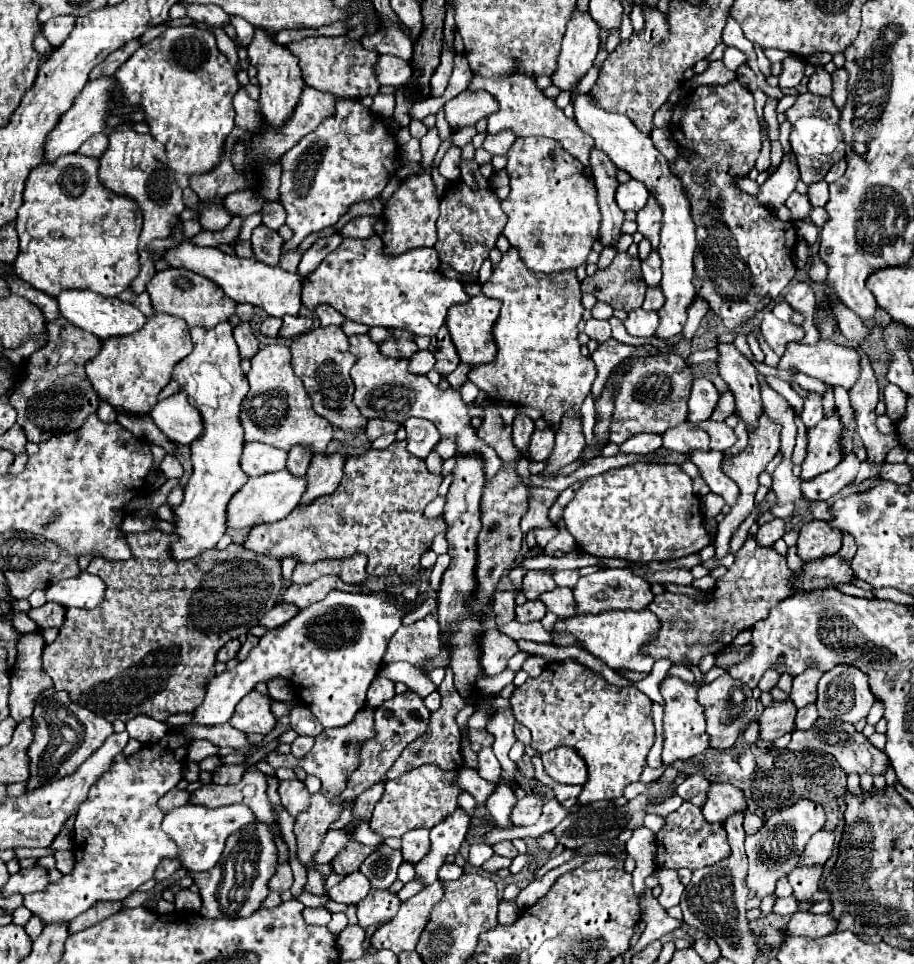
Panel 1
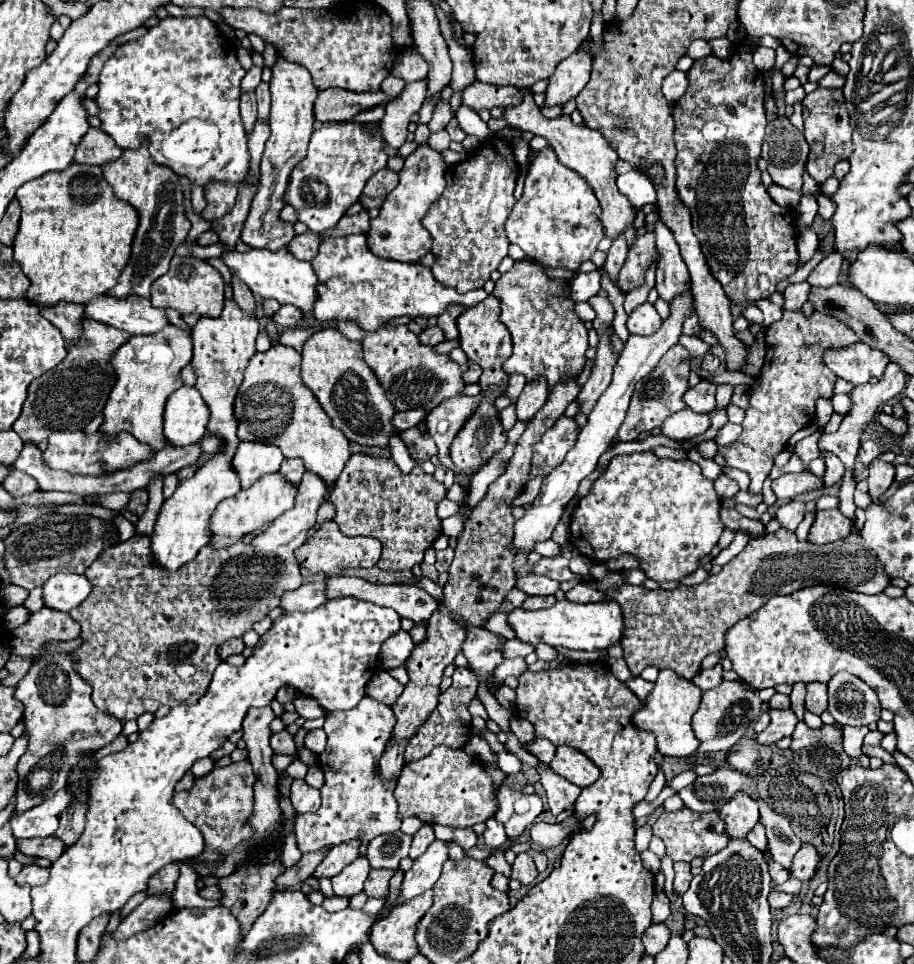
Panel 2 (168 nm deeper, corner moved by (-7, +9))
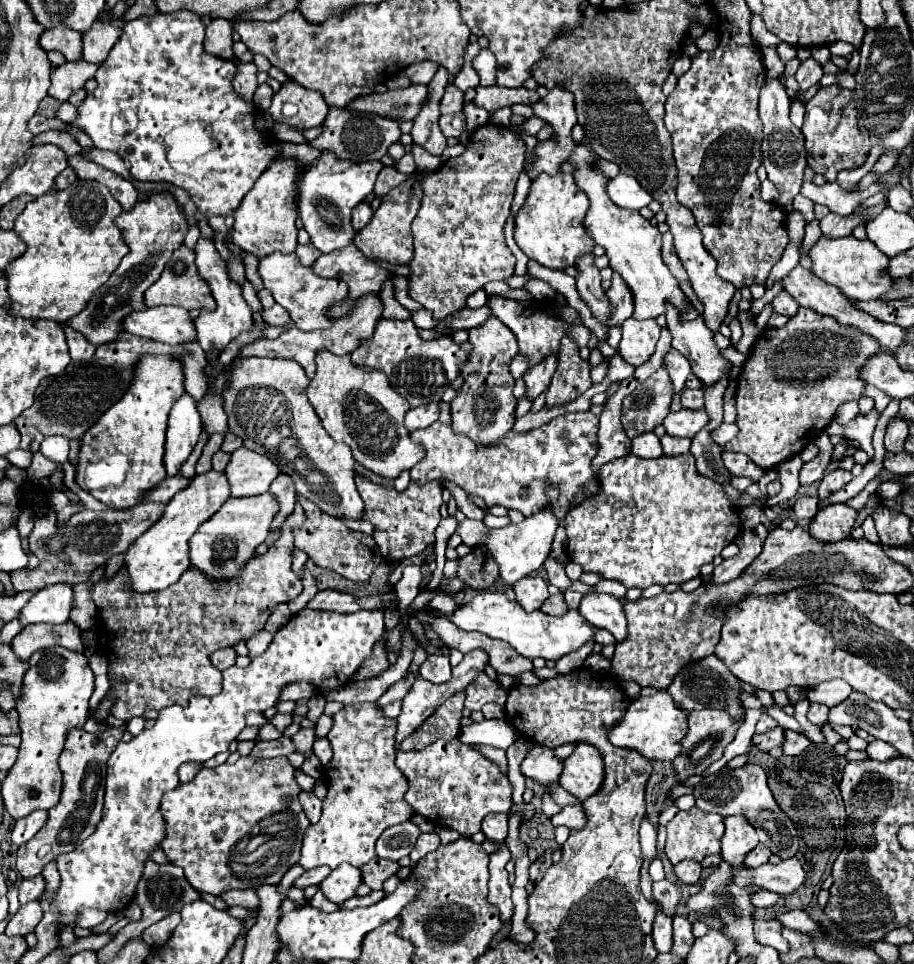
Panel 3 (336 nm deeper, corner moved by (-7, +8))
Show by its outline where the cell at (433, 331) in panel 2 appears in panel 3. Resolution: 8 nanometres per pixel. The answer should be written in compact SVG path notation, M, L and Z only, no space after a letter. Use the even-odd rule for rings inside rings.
M485 304L485 306L477 308L477 310L461 308L461 310L459 310L459 312L455 312L453 316L449 316L449 318L441 320L441 322L439 322L439 326L449 324L449 326L453 326L453 330L461 330L461 328L469 330L469 328L481 326L481 324L483 324L487 318L491 318L491 316L493 316L493 312L491 312L489 304Z

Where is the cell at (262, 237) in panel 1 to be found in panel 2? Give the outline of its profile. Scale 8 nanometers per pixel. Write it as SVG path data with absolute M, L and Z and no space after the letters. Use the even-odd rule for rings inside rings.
M277 55L277 63L271 67L271 137L265 143L265 151L261 157L261 177L259 177L259 189L253 197L251 213L245 221L245 229L241 233L241 239L249 247L257 249L271 249L279 251L281 247L287 247L289 241L295 237L293 225L281 221L279 213L285 207L283 193L287 187L287 179L291 169L305 157L309 137L313 133L313 101L317 97L317 87L313 87L311 75L305 67L299 63L291 63Z

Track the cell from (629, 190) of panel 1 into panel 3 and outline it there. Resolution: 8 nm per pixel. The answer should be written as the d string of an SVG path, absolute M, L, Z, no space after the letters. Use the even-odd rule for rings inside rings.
M617 174L611 178L607 184L607 194L613 204L627 210L639 210L653 200L653 196L649 196L649 192L645 192L641 184L629 174Z

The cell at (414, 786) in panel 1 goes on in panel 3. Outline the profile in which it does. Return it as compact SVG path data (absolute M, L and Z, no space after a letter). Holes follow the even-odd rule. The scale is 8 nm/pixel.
M459 738L435 740L423 750L403 752L397 750L397 768L407 776L409 790L405 800L413 806L415 814L425 816L435 826L449 826L461 836L473 836L481 830L481 822L491 812L509 812L513 786L509 778L473 746L463 744Z

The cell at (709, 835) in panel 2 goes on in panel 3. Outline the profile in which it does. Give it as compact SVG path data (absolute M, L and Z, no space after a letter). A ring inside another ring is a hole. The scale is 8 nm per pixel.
M699 808L677 812L677 816L667 824L665 854L671 864L685 858L701 862L709 854L721 850L725 826L719 814L709 814Z

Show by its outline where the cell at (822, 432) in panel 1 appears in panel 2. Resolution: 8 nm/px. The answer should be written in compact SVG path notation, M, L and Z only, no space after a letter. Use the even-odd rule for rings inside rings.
M823 453L821 457L825 461L825 475L823 475L825 487L831 487L837 483L837 479L841 479L843 467L841 467L841 461L837 459L837 455L833 455L833 453Z

